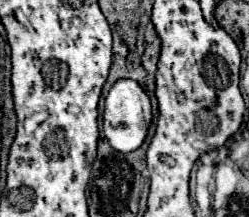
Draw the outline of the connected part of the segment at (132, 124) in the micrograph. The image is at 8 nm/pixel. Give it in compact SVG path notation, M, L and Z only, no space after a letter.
M131 78L117 80L105 98L105 110L103 110L103 132L105 132L105 138L109 140L109 144L119 152L137 150L147 138L151 118L153 118L153 114L151 114L149 92L145 88L141 88L137 80L131 80Z

